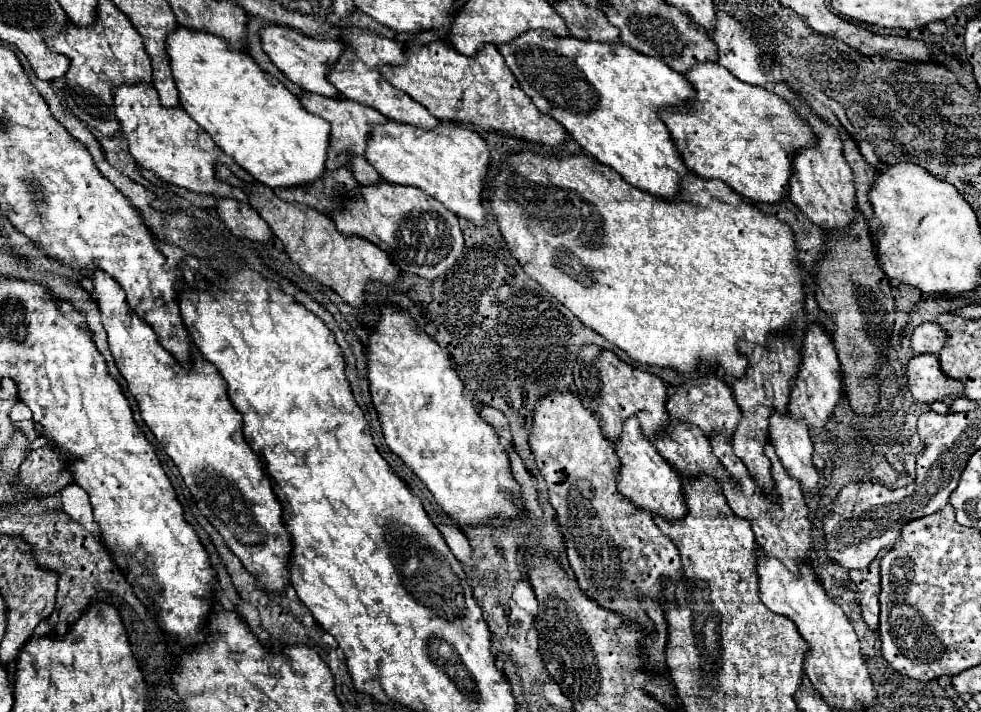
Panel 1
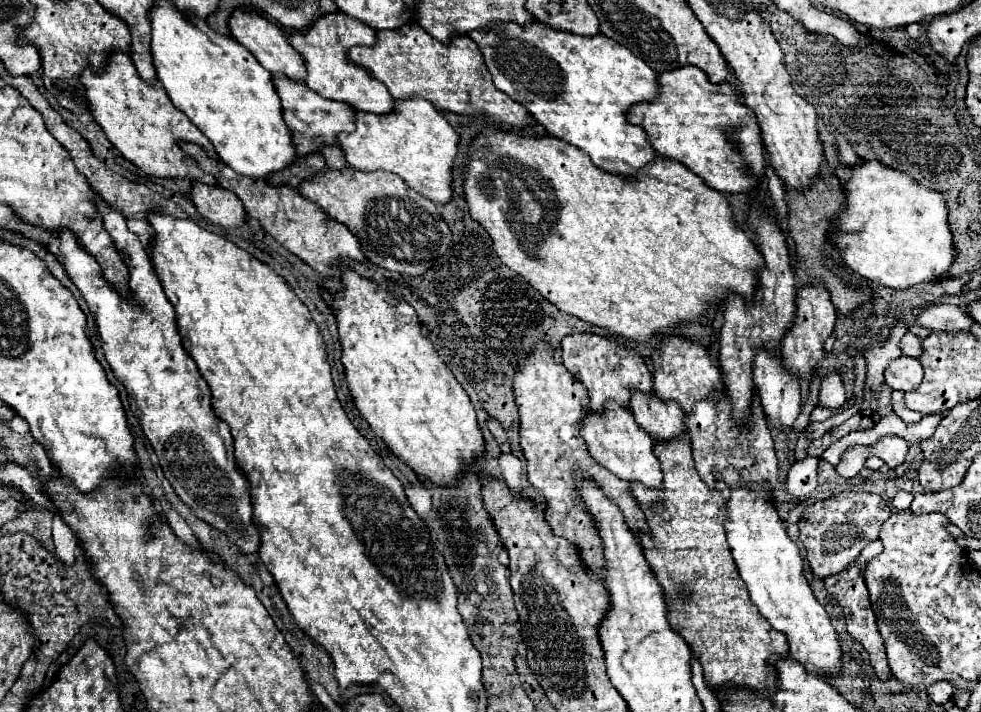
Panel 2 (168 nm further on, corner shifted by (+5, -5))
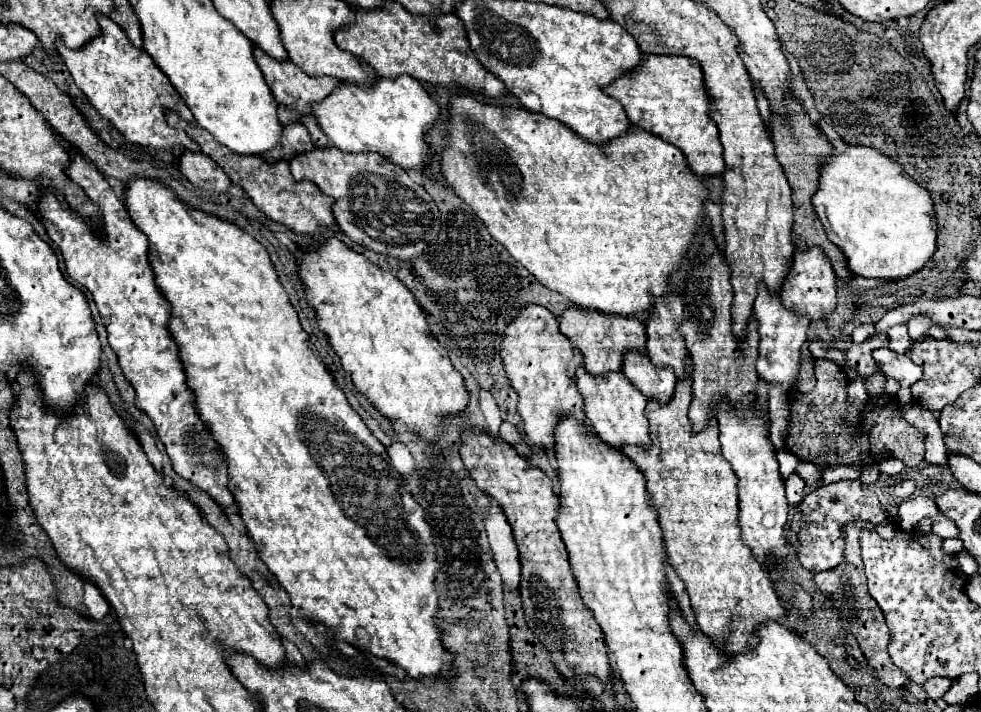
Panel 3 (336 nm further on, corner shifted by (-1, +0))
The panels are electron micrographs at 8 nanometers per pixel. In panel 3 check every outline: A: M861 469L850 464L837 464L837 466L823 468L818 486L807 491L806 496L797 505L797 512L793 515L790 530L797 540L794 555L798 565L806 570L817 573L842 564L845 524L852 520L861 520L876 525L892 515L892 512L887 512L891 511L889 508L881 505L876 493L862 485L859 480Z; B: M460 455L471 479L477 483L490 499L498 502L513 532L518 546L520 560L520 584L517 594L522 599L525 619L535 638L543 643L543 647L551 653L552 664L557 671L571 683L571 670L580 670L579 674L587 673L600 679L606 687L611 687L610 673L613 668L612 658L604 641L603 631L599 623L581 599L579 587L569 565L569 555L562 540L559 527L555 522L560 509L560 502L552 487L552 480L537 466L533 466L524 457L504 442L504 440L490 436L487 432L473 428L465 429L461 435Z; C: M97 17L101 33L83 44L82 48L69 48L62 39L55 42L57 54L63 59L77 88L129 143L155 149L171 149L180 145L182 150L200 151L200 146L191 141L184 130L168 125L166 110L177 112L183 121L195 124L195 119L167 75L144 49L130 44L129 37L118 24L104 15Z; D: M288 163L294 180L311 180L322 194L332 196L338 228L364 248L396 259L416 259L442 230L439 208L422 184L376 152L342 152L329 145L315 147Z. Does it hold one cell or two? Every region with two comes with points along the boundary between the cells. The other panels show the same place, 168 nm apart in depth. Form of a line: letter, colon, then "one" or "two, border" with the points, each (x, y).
A: two, border (858, 480), (841, 479), (826, 484), (819, 484)
B: one
C: one
D: one

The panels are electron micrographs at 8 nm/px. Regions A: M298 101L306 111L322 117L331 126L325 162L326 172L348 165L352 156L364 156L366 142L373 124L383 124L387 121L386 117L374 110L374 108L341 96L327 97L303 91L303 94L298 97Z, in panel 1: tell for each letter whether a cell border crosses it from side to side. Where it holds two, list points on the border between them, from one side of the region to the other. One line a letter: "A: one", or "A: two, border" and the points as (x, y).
A: one

